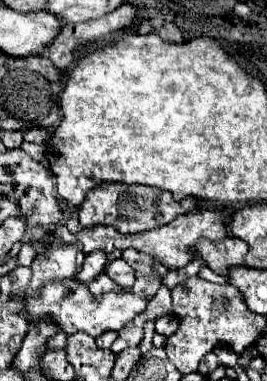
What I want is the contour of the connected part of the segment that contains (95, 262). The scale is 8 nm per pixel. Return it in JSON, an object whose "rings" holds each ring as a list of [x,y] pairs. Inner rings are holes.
{"rings":[[[91,252],[89,256],[85,256],[85,264],[81,268],[81,274],[77,272],[77,282],[91,282],[95,280],[105,268],[105,252]]]}

